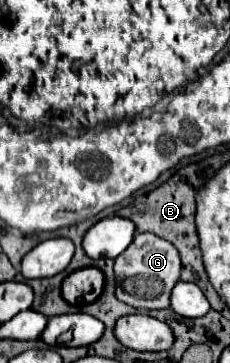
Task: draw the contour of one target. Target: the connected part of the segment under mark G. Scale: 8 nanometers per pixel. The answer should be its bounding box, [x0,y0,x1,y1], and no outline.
[113,232,181,310]

